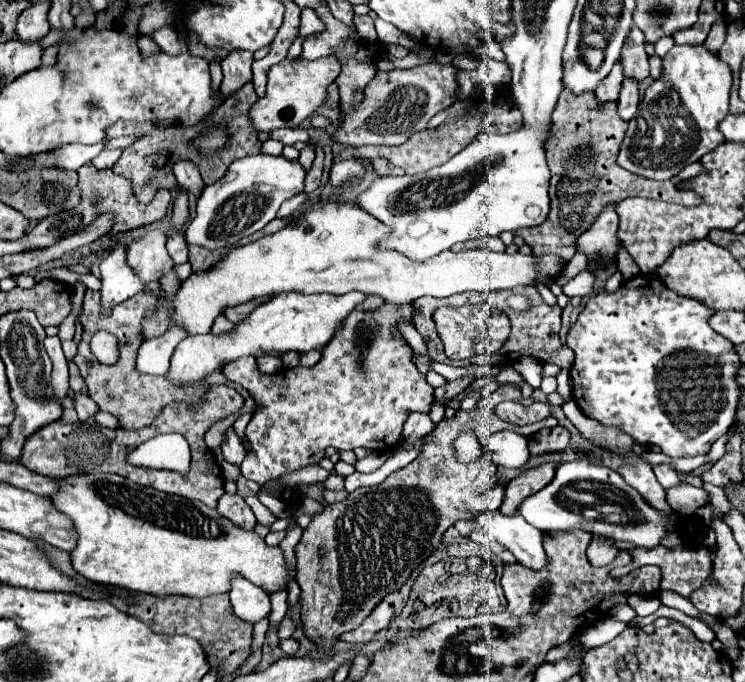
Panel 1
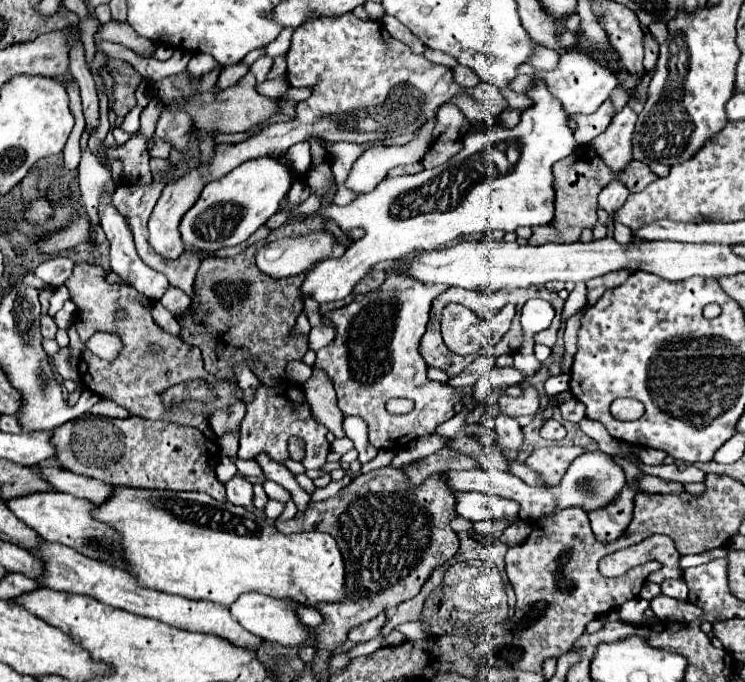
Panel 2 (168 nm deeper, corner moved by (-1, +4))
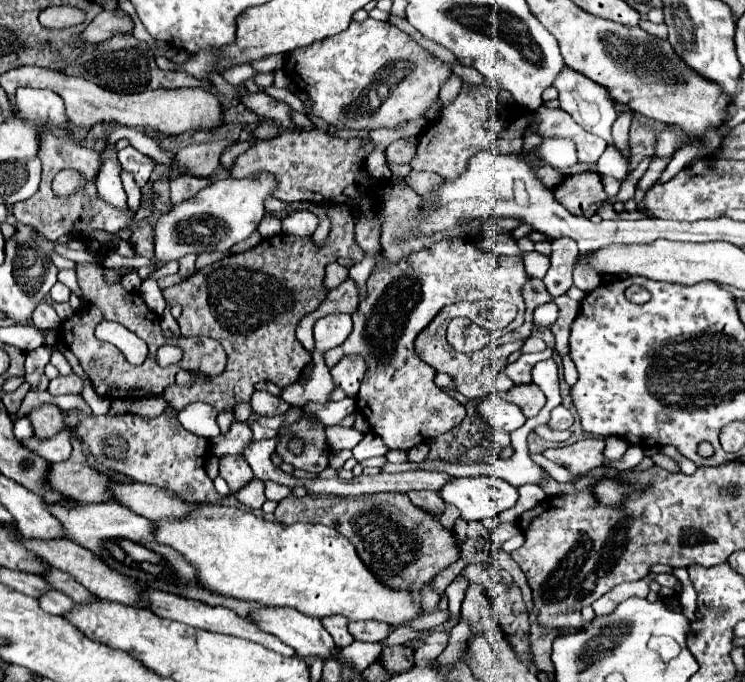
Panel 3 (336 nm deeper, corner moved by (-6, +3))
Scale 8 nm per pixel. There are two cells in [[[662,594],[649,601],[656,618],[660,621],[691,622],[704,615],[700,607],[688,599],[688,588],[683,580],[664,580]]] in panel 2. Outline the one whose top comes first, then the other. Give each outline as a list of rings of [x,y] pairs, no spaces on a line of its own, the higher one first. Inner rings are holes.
[[[664,580],[662,584],[659,584],[661,587],[662,594],[666,597],[671,597],[683,602],[689,602],[688,599],[688,588],[686,583],[683,580]]]
[[[664,594],[650,600],[649,604],[649,608],[652,609],[655,617],[660,621],[691,622],[704,615],[704,611],[693,604],[692,600],[683,602],[666,597]]]

